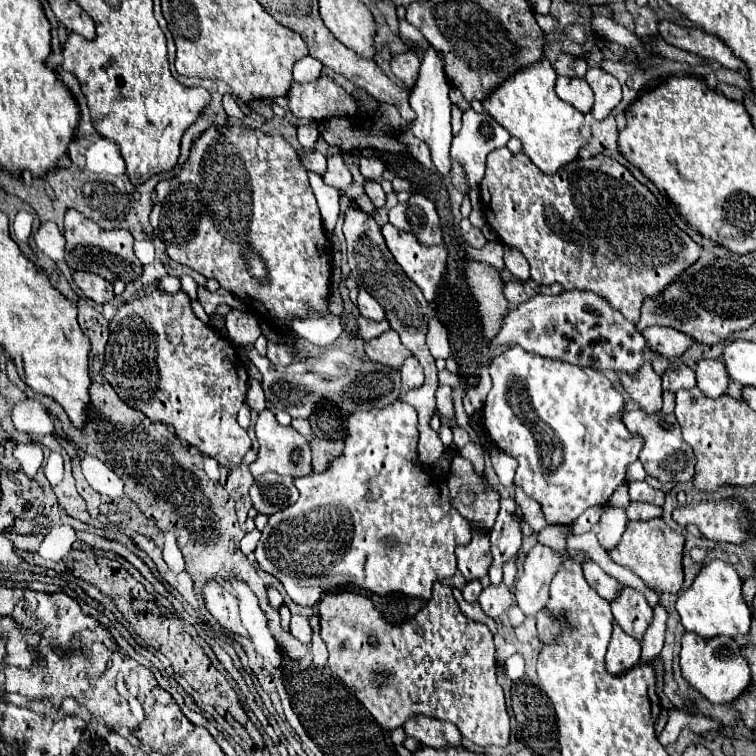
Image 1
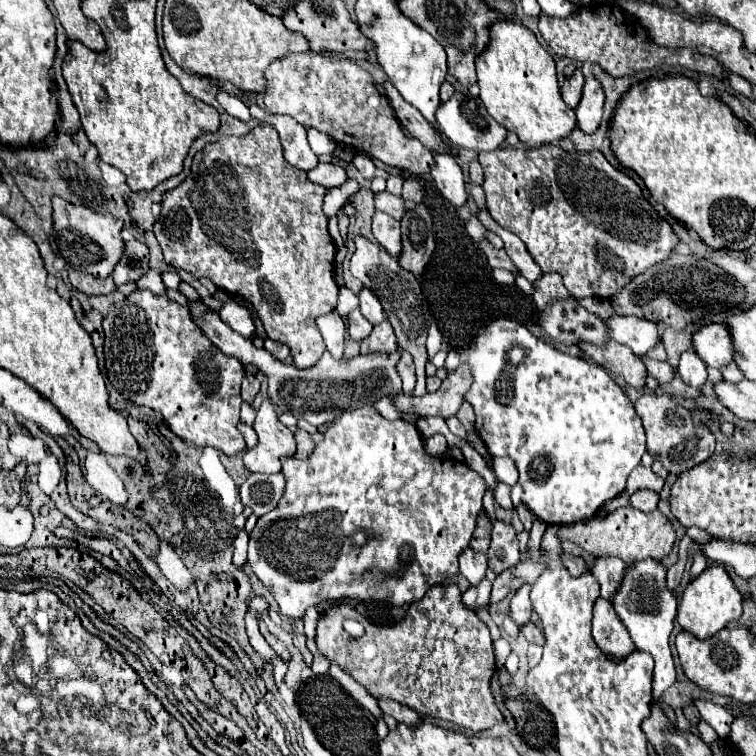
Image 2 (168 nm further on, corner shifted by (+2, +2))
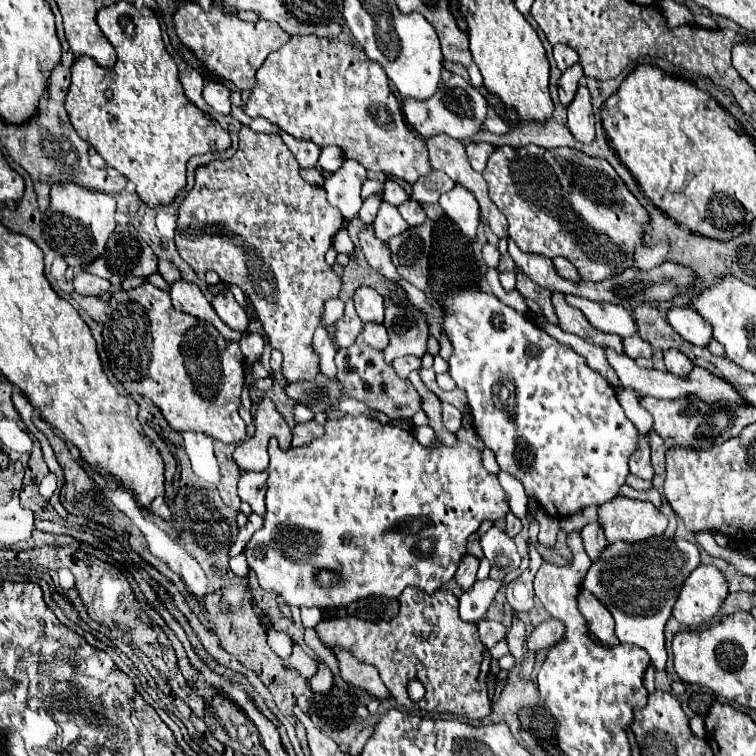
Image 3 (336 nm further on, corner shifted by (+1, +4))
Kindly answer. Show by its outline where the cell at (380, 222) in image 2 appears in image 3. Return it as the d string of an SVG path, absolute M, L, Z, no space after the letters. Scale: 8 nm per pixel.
M386 202L380 204L378 216L374 220L374 232L376 238L380 238L382 242L386 242L388 238L392 238L392 234L398 234L398 226L408 226L406 220L400 216L396 206L390 206Z

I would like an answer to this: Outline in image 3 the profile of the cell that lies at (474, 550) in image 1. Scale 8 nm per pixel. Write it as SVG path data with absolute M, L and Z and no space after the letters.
M466 554L466 556L462 558L462 562L460 562L454 578L456 578L456 582L458 582L458 586L460 586L462 590L468 590L468 588L472 588L472 584L476 582L476 572L478 572L478 560L476 560L474 556Z

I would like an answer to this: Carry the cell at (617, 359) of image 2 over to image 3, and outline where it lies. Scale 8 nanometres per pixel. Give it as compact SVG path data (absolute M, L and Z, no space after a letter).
M552 292L552 304L554 304L554 310L556 310L558 320L560 320L558 326L560 326L564 332L576 334L576 336L580 336L580 338L584 338L586 342L596 344L596 346L608 346L608 348L616 350L618 354L622 352L622 338L620 338L620 336L614 336L614 334L598 332L598 330L582 316L582 312L578 312L576 308L572 308L572 306L566 304L562 292Z

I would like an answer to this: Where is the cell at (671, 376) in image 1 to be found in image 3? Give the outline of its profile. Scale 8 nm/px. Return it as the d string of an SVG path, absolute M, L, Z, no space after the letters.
M634 334L630 338L624 338L622 346L624 346L624 354L630 356L630 358L640 358L640 356L650 358L652 356L650 344L646 344L646 340L642 340L638 334Z

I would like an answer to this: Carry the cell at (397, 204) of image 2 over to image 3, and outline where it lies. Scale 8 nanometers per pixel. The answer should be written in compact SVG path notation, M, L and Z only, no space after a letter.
M414 200L404 202L404 204L402 204L398 210L400 210L400 214L404 216L404 220L406 220L410 226L424 224L424 220L426 220L426 214L424 214L422 206L420 206L418 202L414 202Z

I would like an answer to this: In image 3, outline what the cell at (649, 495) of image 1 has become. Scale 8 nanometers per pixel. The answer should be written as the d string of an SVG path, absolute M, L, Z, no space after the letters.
M642 438L638 440L638 448L636 448L634 456L630 456L630 474L644 478L644 480L654 478L654 470L650 464L650 446Z

